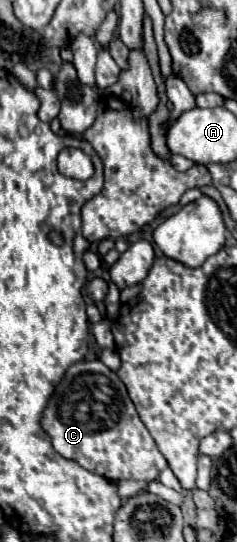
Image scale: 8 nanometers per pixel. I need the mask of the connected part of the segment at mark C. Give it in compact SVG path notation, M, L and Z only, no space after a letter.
M99 359L79 361L67 369L47 403L41 425L51 437L55 451L111 481L155 479L167 467L165 457L141 423L123 381Z

